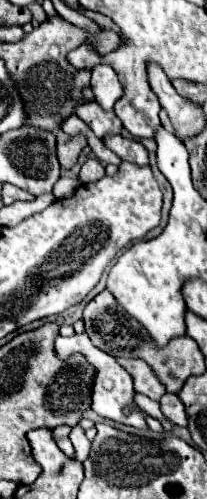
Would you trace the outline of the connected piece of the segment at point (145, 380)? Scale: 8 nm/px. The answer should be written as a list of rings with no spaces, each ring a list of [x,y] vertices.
[[[116,357],[116,361],[132,375],[134,389],[138,393],[150,397],[152,401],[160,401],[160,397],[166,393],[166,387],[164,383],[160,383],[158,375],[152,373],[148,363],[144,363],[142,359],[120,359],[120,357]]]

